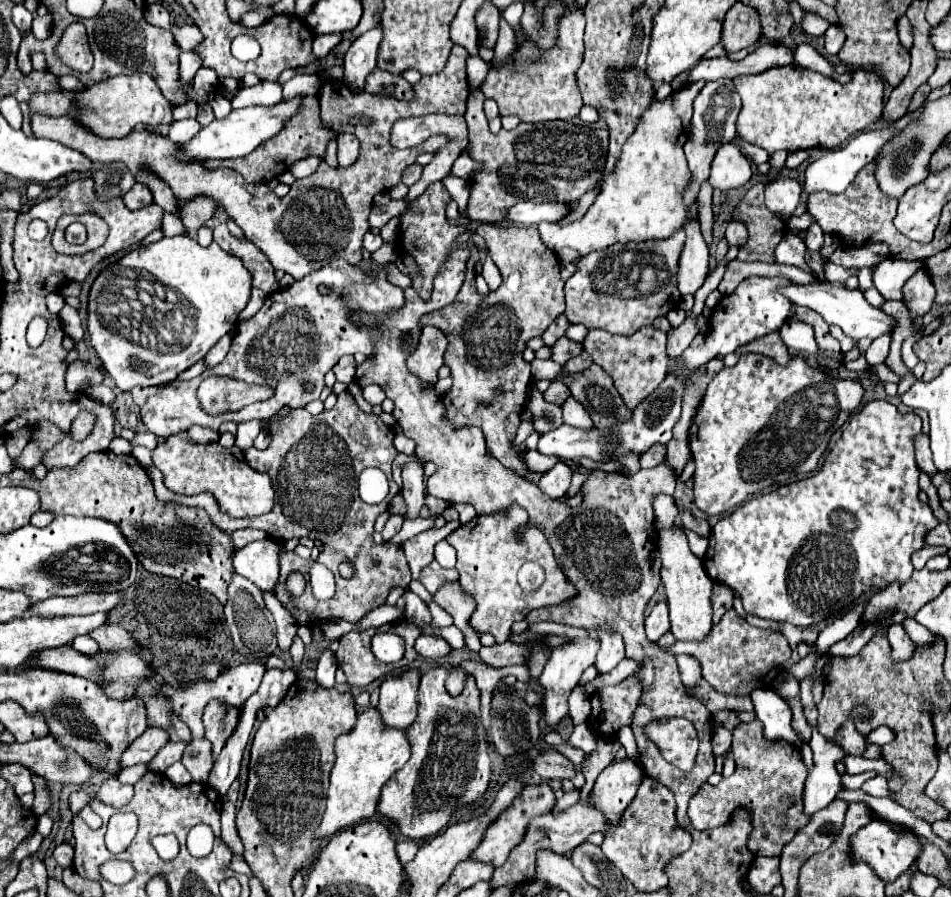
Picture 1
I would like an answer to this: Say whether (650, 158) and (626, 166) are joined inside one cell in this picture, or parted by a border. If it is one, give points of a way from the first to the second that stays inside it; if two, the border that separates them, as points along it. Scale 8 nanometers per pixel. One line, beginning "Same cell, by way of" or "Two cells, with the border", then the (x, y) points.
Same cell, by way of (638, 163)

